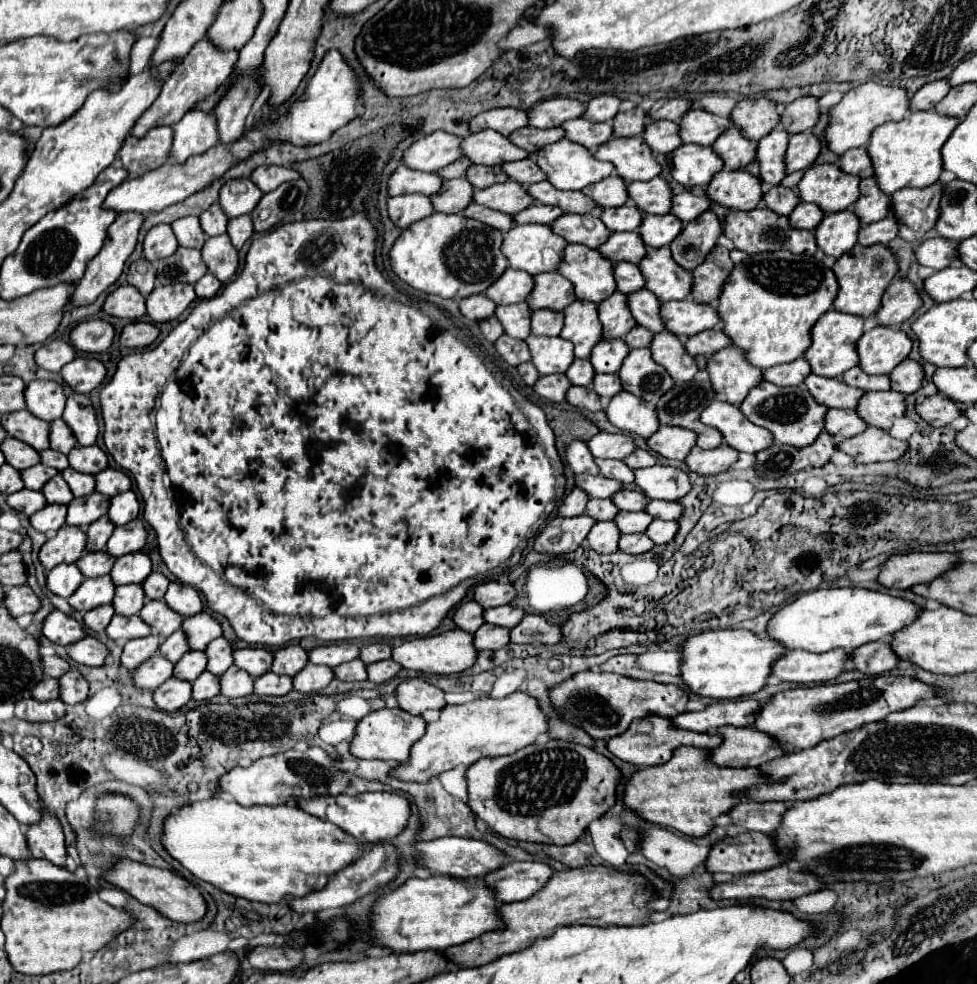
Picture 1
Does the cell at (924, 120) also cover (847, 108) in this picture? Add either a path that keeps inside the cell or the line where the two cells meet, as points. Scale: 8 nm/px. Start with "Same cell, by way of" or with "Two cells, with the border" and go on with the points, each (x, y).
Two cells, with the border (865, 148), (868, 146), (869, 136), (872, 134), (872, 131), (876, 127), (879, 127), (884, 123), (889, 123), (890, 121), (901, 121), (909, 112)

